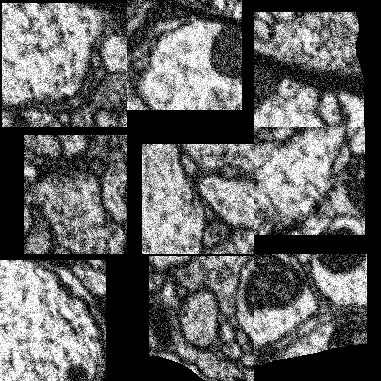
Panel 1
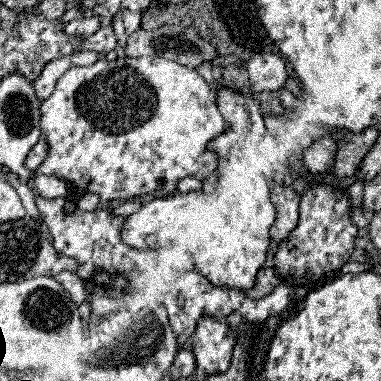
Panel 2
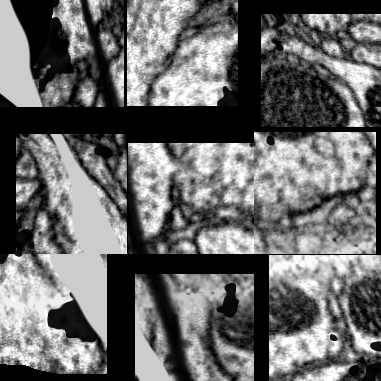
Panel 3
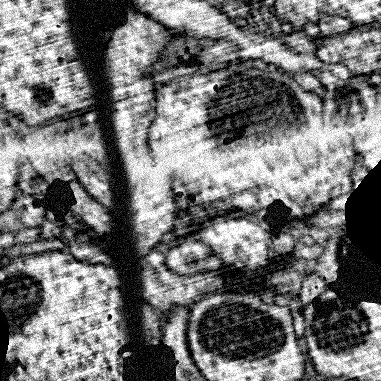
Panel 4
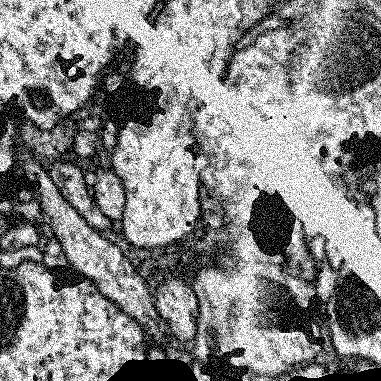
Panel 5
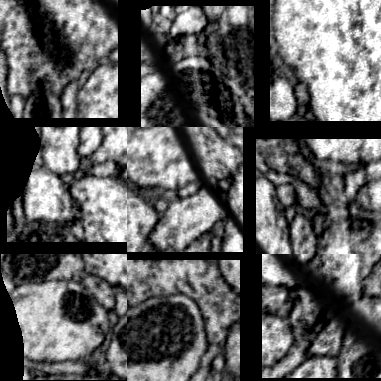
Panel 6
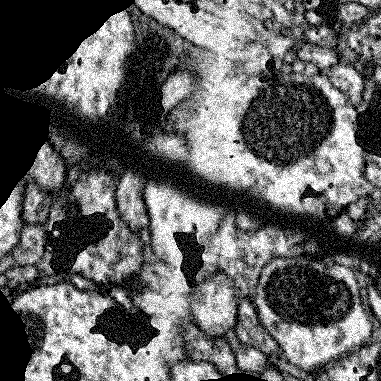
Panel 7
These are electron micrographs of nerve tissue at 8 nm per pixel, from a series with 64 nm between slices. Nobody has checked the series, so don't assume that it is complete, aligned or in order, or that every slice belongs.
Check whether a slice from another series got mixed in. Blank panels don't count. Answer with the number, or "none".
none

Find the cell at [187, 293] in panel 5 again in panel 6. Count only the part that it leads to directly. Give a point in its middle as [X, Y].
[269, 342]

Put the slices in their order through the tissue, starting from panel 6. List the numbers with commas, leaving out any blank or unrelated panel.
6, 1, 2, 7, 4, 3, 5

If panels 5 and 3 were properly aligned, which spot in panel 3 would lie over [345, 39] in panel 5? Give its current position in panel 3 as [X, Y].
[315, 96]

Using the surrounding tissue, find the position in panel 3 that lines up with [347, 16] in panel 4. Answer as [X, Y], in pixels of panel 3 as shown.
[370, 21]

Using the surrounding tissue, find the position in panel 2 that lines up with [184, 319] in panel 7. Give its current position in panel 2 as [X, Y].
[240, 347]

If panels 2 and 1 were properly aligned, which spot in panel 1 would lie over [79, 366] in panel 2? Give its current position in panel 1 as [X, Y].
[296, 302]

